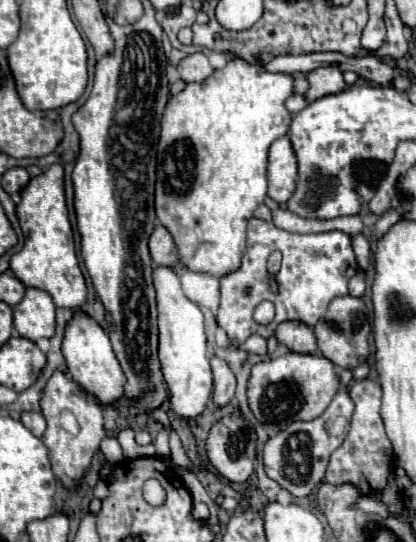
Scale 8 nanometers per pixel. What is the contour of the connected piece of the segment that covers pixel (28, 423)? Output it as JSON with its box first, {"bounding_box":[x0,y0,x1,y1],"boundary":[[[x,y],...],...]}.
{"bounding_box":[21,411,45,437],"boundary":[[[25,411],[21,413],[21,423],[35,435],[41,437],[45,433],[45,417],[37,411]]]}

